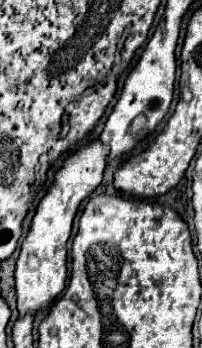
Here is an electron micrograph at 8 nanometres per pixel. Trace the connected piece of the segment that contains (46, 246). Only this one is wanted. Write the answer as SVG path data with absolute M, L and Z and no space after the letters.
M100 140L80 146L76 152L68 154L64 164L56 170L54 182L48 186L40 204L36 206L36 214L32 218L30 230L22 242L22 250L16 262L16 300L18 312L36 314L40 308L46 308L54 302L54 298L64 290L68 278L68 252L66 242L70 238L72 220L78 212L78 206L84 198L88 198L96 186L102 182L102 172L106 168L108 146Z

